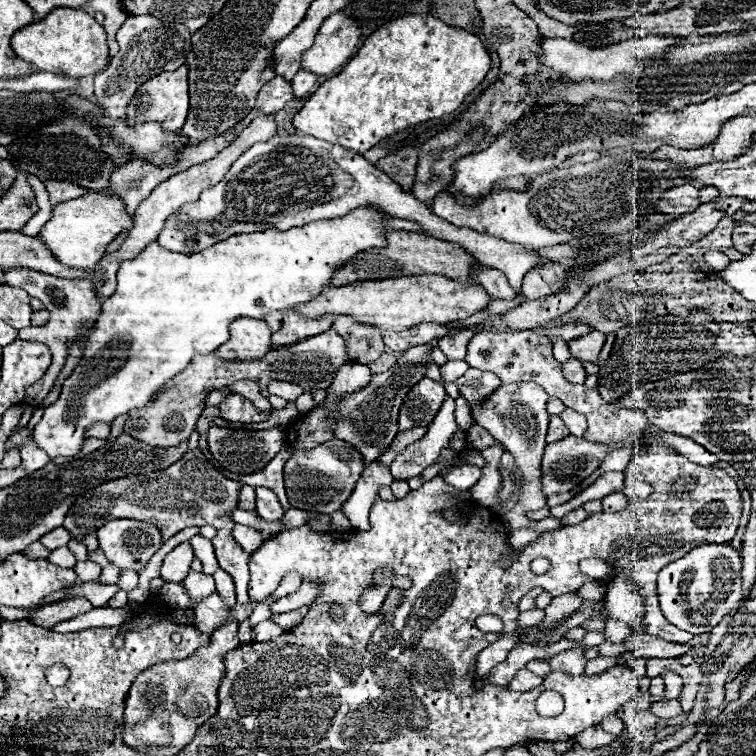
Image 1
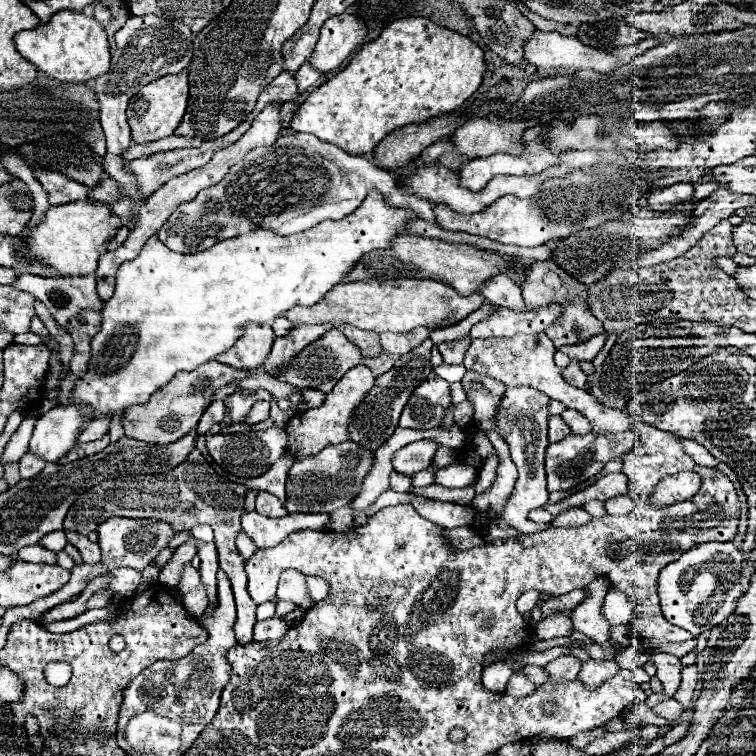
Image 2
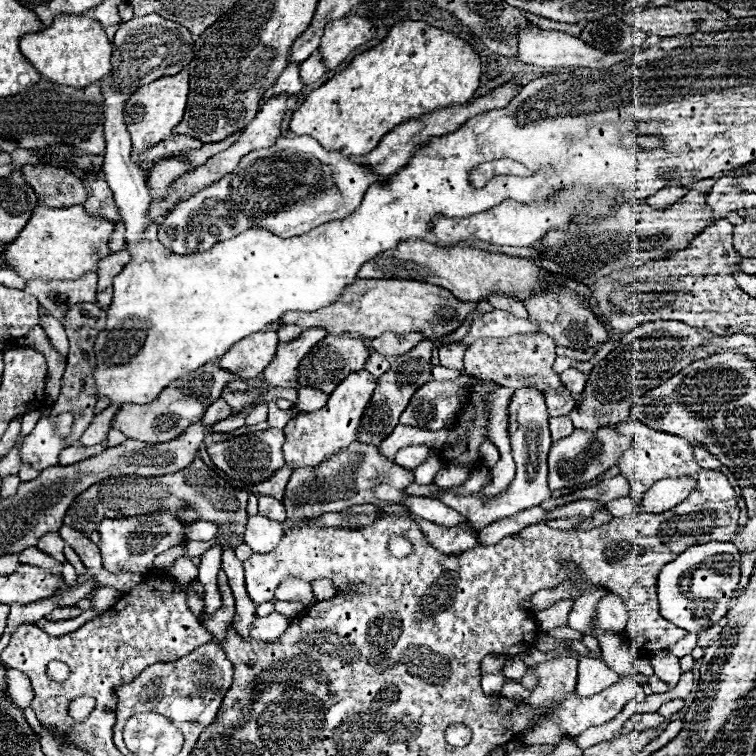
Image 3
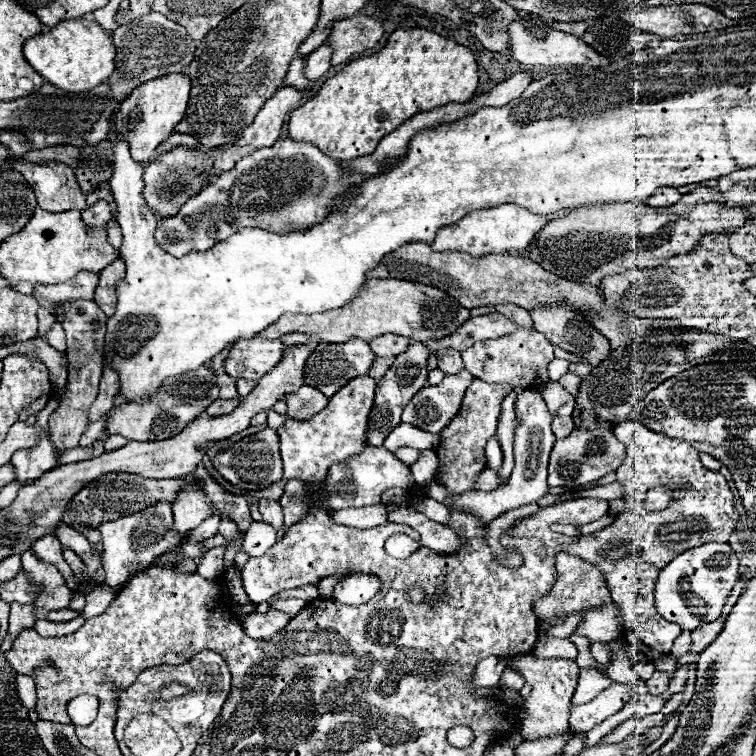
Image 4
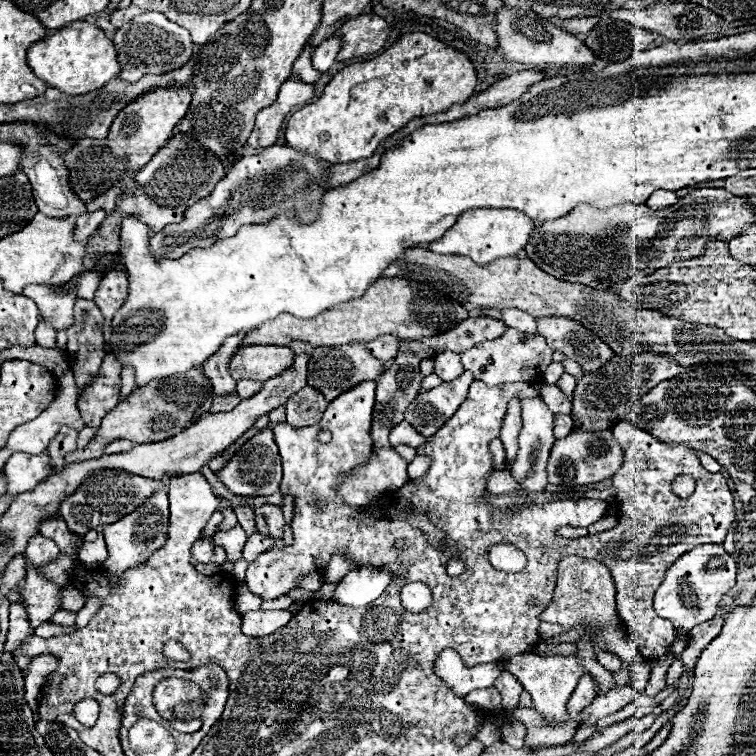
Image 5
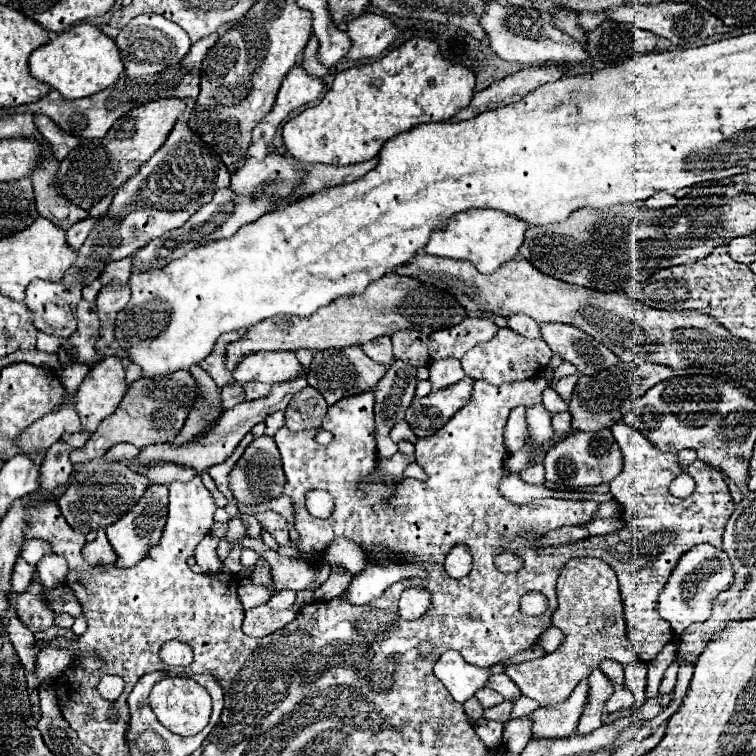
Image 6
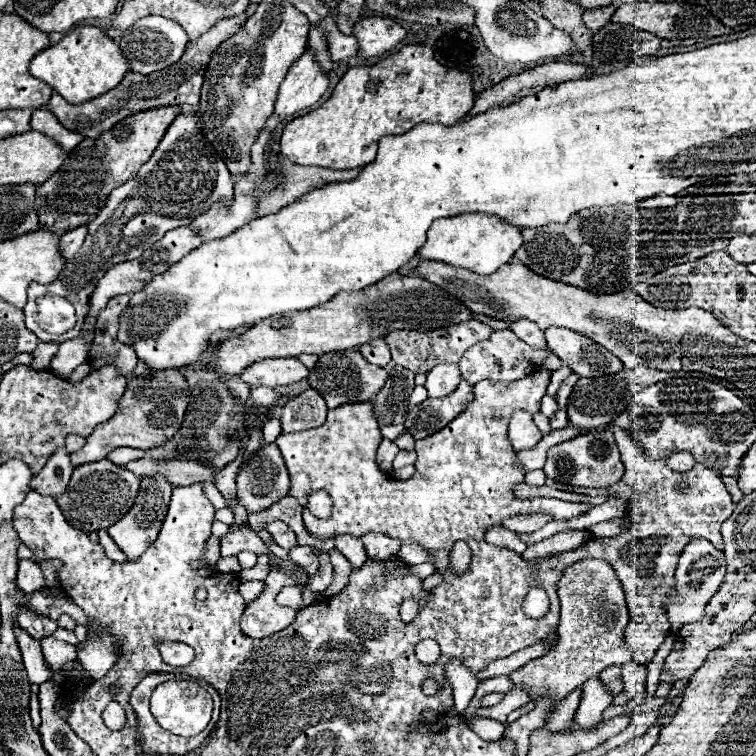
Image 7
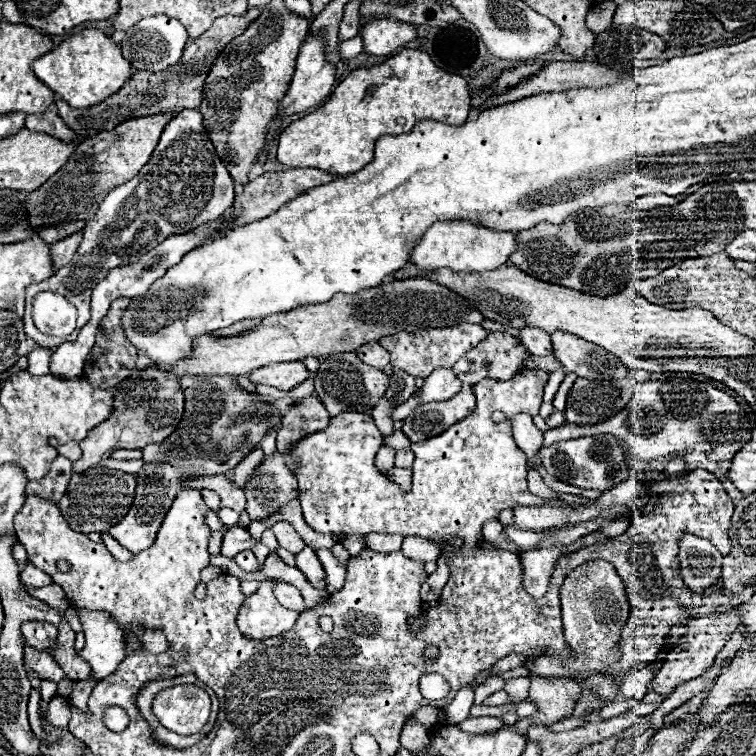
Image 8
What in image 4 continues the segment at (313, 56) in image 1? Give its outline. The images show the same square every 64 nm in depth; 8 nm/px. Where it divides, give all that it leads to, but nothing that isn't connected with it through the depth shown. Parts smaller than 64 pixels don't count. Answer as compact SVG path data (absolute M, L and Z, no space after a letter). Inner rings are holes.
M352 16L348 20L338 20L332 24L332 32L328 40L324 42L326 46L332 48L332 58L330 64L336 66L344 60L348 60L352 54L358 54L366 48L374 48L378 40L382 38L384 30L380 22L372 16Z

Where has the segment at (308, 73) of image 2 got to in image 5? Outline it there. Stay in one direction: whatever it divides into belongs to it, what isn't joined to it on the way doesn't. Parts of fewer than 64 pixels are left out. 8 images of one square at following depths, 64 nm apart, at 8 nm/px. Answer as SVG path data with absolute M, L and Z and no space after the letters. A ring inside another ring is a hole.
M330 36L330 38L326 38L320 46L316 46L314 52L312 52L314 70L326 72L326 70L336 62L336 56L338 56L340 46L342 46L342 42L340 42L338 36Z

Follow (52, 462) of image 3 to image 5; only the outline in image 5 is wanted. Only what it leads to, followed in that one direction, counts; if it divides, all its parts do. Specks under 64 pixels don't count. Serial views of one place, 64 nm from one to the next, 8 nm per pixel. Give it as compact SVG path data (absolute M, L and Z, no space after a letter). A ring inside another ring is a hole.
M48 450L42 454L26 454L16 452L10 456L8 464L4 466L4 472L8 476L8 492L20 494L26 490L32 490L38 482L42 482L50 474L50 456Z

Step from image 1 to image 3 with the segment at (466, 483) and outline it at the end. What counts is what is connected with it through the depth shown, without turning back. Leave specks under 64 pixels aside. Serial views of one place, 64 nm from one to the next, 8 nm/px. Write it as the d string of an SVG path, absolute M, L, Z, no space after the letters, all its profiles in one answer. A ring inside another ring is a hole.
M444 466L438 474L436 474L436 484L440 488L454 488L454 486L462 486L468 478L470 478L470 470L464 466Z

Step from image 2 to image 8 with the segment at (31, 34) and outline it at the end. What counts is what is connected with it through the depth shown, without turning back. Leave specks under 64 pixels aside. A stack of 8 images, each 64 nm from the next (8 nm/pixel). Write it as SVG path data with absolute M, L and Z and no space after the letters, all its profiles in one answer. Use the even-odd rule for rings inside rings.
M84 28L80 34L72 34L58 48L36 58L32 70L56 96L60 96L72 108L86 108L102 102L120 90L132 76L132 66L122 56L118 44L98 28Z

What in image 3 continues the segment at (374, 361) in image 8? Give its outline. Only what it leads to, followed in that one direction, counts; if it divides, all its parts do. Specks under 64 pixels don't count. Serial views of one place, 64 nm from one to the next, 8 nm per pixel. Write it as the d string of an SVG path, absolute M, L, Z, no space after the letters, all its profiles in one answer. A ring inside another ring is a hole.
M420 332L410 334L382 334L372 340L372 348L384 356L402 356L408 350L412 350L418 342L422 342L424 336Z

